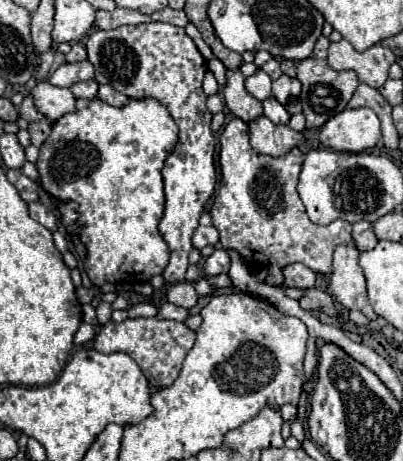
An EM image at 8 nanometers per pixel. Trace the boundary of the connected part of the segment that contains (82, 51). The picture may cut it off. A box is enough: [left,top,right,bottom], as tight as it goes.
[66,43,88,63]

